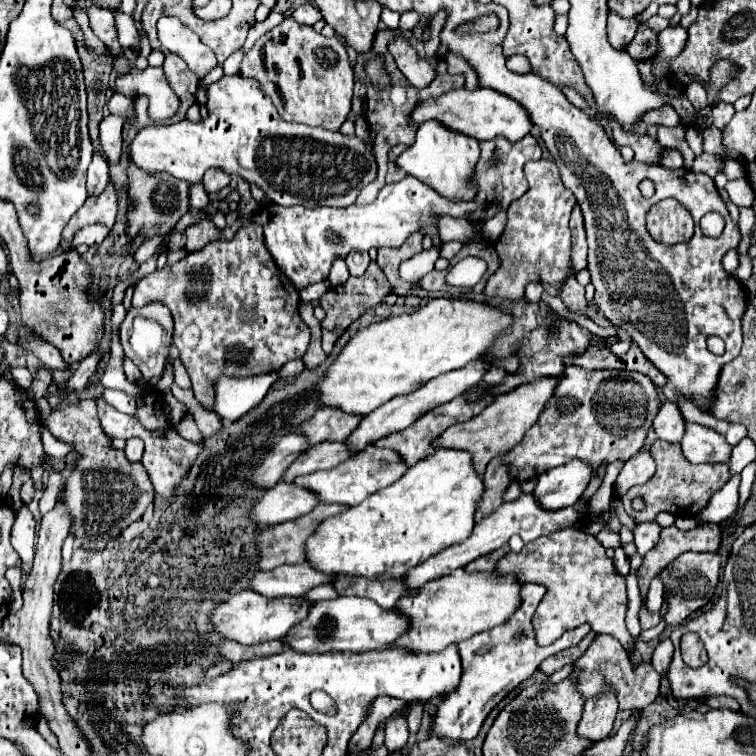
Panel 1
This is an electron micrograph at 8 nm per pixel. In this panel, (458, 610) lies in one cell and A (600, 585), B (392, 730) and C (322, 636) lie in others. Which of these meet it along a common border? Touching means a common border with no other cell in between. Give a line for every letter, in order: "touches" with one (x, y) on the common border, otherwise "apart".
A: touches (508, 575)
B: apart
C: touches (407, 623)

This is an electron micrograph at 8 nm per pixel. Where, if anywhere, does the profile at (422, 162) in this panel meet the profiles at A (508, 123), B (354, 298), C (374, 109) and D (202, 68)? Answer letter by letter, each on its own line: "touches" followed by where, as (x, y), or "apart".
A: touches (449, 129)
B: apart
C: touches (414, 136)
D: apart

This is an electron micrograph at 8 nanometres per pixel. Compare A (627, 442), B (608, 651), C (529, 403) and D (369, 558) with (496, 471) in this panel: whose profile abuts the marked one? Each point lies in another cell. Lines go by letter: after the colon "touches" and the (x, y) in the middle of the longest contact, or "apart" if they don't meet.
A: touches (507, 469)
B: apart
C: touches (490, 461)
D: touches (479, 500)

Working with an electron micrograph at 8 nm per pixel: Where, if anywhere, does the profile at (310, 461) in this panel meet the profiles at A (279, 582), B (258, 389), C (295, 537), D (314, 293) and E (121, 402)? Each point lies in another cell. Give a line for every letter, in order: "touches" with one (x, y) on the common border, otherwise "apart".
A: apart
B: apart
C: apart
D: apart
E: apart

